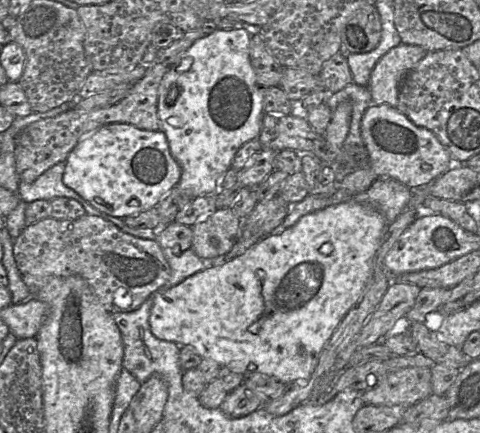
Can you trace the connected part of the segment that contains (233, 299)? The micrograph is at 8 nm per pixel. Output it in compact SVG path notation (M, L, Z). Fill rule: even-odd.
M355 201L342 202L302 216L293 226L278 235L261 239L243 255L223 264L206 268L169 289L159 289L151 297L153 305L149 316L152 334L164 341L194 349L201 358L212 359L235 373L247 376L252 372L264 373L284 383L309 378L317 366L320 354L343 318L359 301L373 274L373 262L385 234L387 223L383 215L371 206Z

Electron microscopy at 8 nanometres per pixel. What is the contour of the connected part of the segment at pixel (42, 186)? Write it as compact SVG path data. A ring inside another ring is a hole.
M59 162L42 173L31 183L20 182L18 194L22 201L32 203L36 200L51 201L57 197L67 197L77 200L88 215L97 216L112 222L123 232L146 240L156 241L158 237L157 229L134 229L129 227L123 219L110 216L94 208L89 202L82 198L76 191L67 187L63 183L63 173L66 163Z

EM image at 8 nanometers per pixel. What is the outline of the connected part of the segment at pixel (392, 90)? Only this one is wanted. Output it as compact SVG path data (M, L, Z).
M401 43L384 54L370 75L372 104L396 108L402 81L427 52L420 46Z

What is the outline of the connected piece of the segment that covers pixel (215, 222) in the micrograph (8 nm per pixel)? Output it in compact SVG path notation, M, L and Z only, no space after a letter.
M230 208L217 209L191 228L192 248L201 259L225 256L239 237L243 220Z

